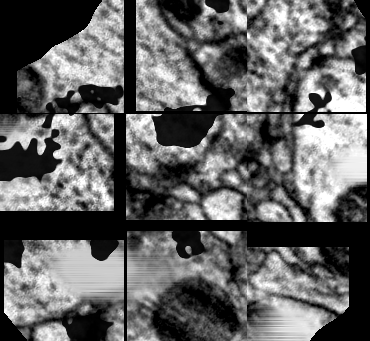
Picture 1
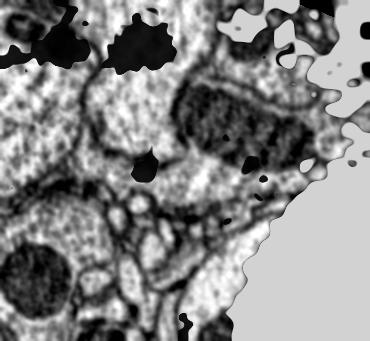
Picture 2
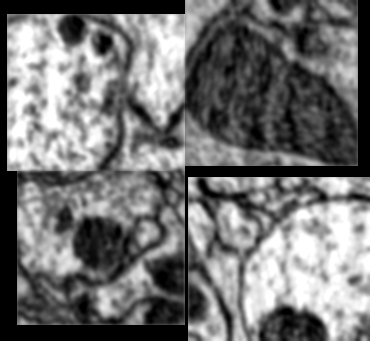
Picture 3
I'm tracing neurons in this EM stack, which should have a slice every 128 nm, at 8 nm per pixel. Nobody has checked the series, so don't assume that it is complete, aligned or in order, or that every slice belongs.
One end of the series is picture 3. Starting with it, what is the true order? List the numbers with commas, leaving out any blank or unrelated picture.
3, 2, 1

